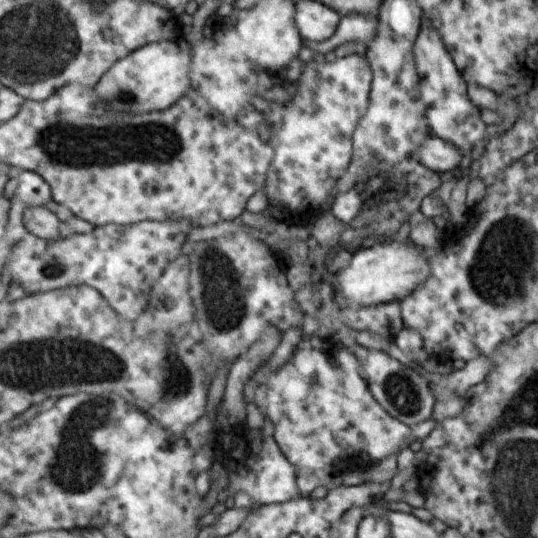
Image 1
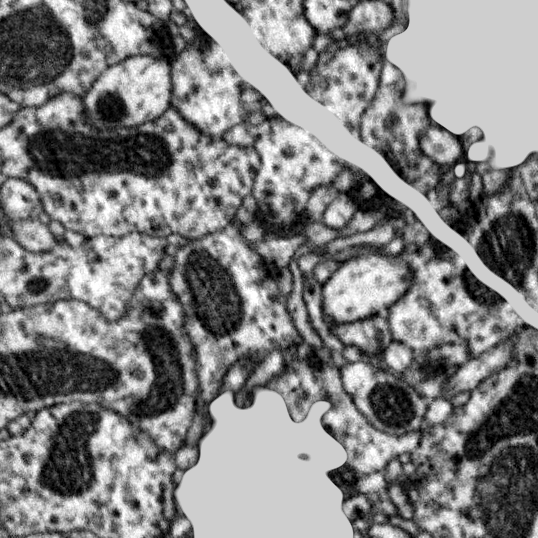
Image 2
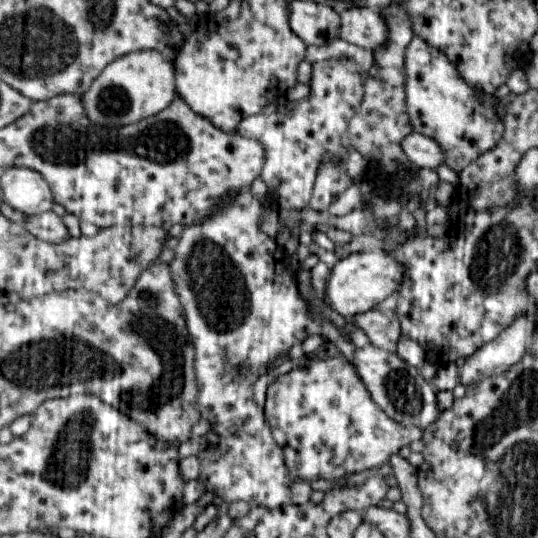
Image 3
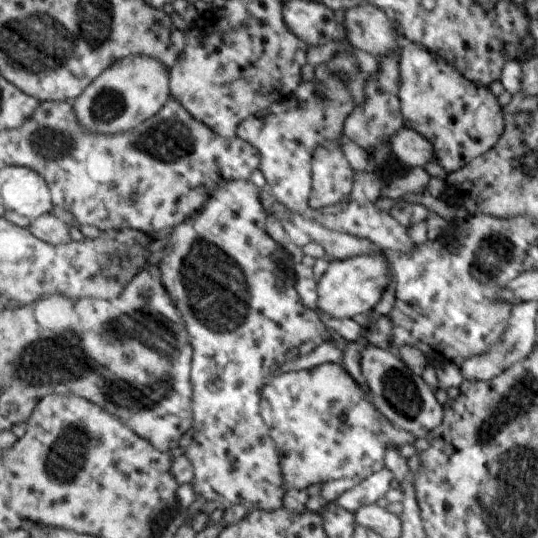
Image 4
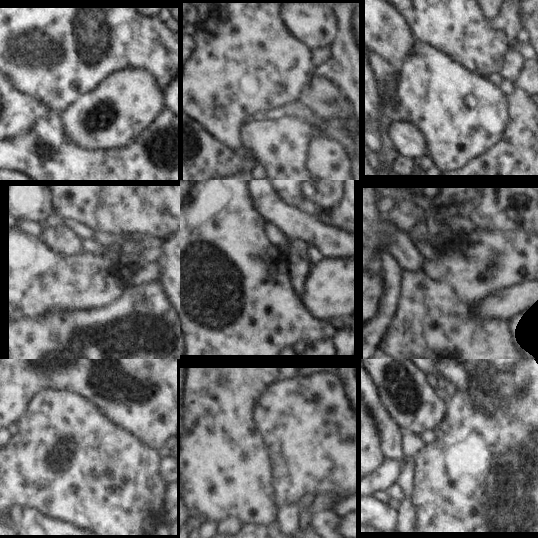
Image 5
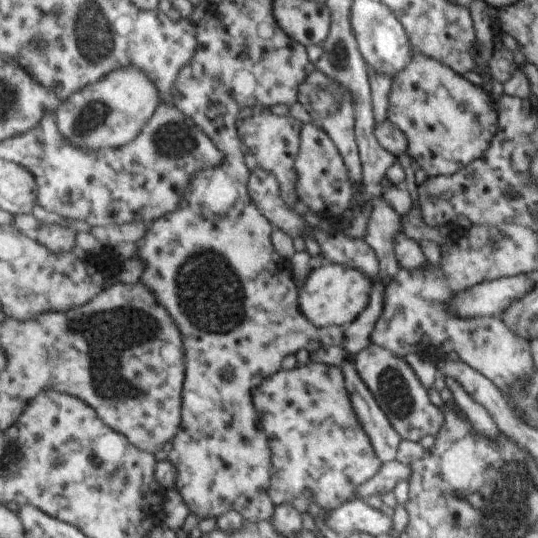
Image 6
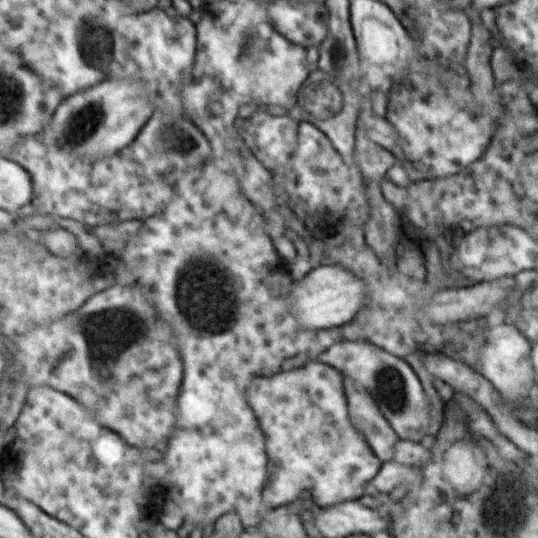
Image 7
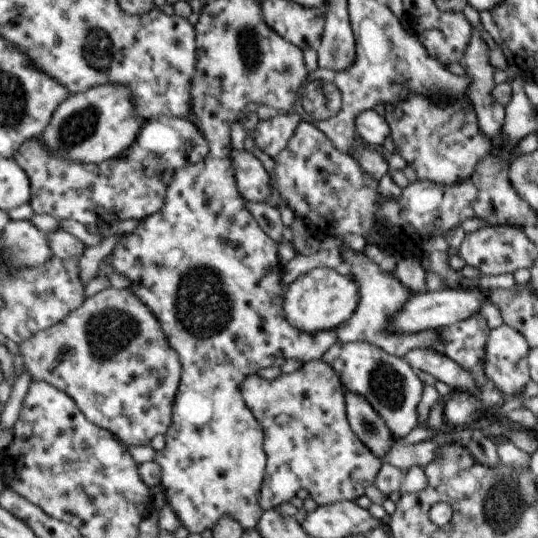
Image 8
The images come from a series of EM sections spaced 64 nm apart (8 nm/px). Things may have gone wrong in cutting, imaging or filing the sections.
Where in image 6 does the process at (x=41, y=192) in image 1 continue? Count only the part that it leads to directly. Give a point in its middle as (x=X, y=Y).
(x=14, y=188)

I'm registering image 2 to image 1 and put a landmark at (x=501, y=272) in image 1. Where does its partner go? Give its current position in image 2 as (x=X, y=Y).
(x=505, y=268)

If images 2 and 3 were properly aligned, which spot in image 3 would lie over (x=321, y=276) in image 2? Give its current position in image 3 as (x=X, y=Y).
(x=331, y=266)

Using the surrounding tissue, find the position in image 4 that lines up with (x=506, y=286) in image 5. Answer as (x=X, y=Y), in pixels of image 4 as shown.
(x=502, y=278)

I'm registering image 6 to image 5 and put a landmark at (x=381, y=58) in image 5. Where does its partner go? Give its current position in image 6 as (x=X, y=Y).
(x=375, y=63)

